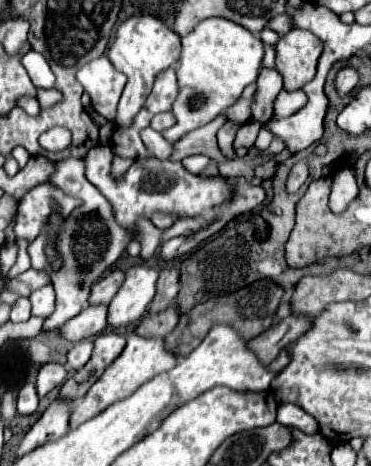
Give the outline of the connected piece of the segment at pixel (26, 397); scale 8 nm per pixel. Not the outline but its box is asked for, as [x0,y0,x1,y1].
[18,386,38,416]

